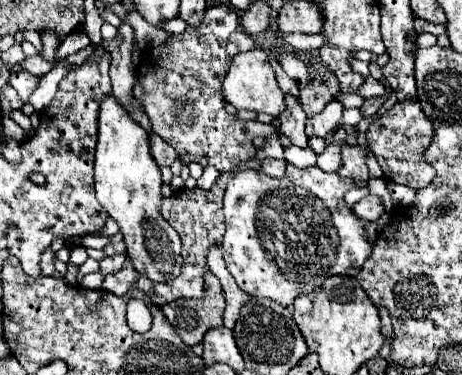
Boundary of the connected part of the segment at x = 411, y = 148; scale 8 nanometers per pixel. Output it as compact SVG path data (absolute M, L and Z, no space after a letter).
M418 99L398 101L380 119L376 119L364 133L372 153L378 159L378 165L384 171L384 179L408 185L412 189L422 189L436 177L436 171L424 161L424 151L432 143L432 135L434 125L424 115Z

